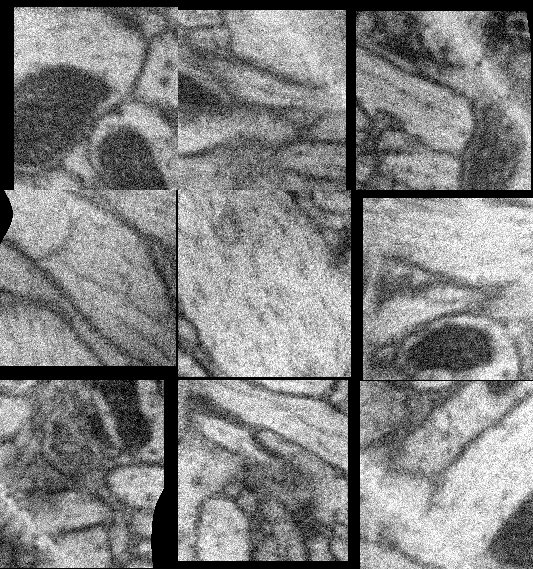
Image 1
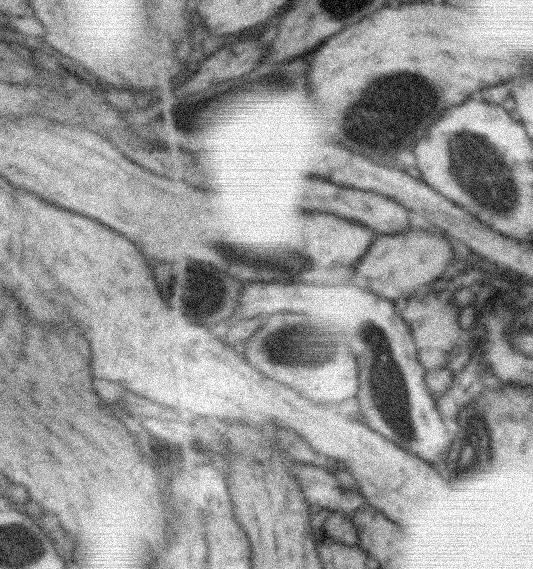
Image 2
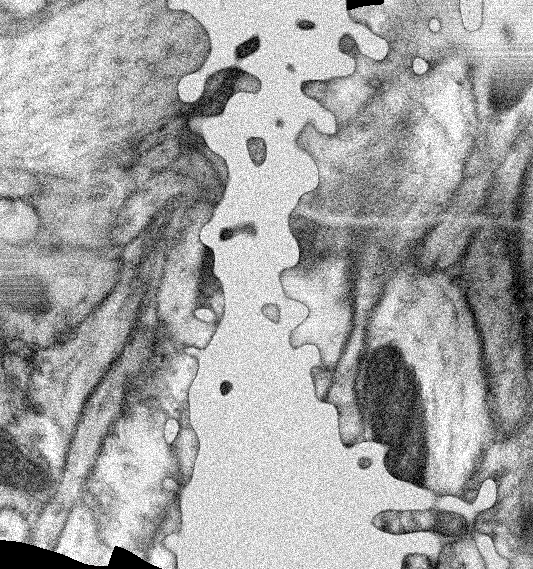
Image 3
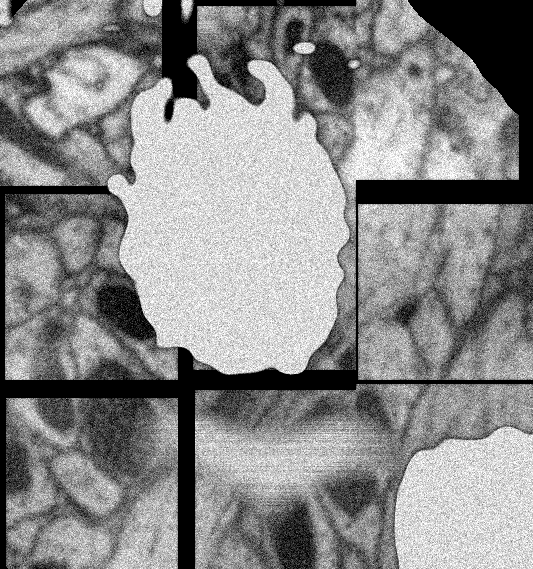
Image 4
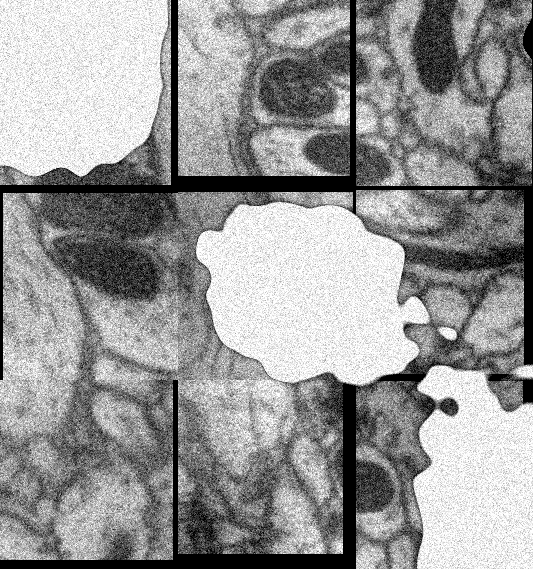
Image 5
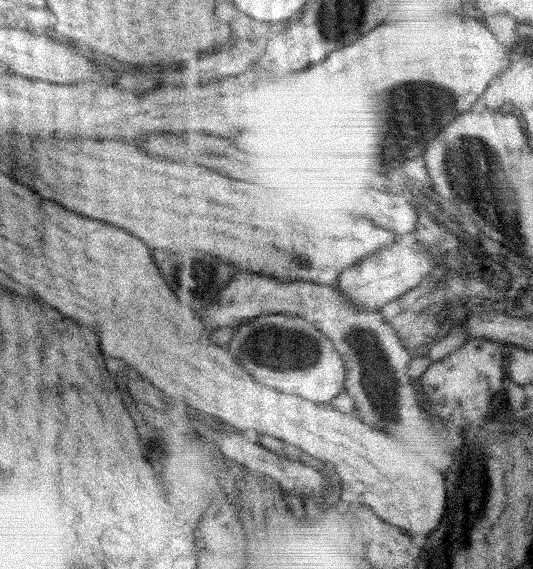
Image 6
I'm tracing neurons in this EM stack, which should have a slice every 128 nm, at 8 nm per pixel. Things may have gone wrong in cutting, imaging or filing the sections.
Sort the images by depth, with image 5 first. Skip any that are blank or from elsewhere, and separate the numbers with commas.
5, 4, 2, 6, 1, 3

